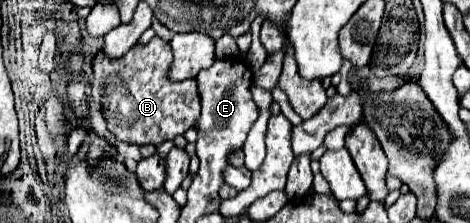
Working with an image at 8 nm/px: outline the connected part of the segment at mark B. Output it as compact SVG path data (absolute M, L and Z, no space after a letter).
M152 37L146 45L136 43L122 57L108 57L104 51L96 53L90 81L92 99L100 105L108 131L114 133L118 141L134 145L158 145L162 141L184 135L194 127L200 111L196 83L194 79L170 83L170 79L166 79L170 63L170 43L162 41L160 37Z

